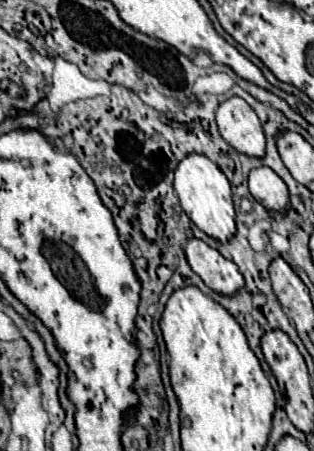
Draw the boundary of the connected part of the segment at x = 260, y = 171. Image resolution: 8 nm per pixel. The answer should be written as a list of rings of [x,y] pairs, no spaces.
[[[270,167],[252,169],[248,175],[248,187],[252,197],[268,211],[282,213],[288,209],[288,187]]]

